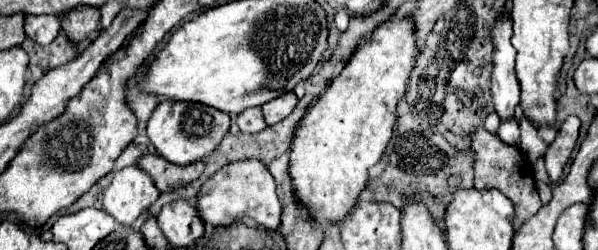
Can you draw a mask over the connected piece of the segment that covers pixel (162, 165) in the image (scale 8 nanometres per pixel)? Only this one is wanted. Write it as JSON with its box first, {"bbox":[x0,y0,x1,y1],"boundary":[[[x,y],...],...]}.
{"bbox":[136,154,204,192],"boundary":[[[158,154],[142,156],[136,162],[136,166],[140,170],[148,172],[148,176],[152,178],[158,192],[168,192],[168,190],[180,188],[180,186],[200,178],[200,174],[204,172],[204,162],[196,162],[196,164],[188,164],[188,166],[176,166],[176,164],[168,164]]]}

